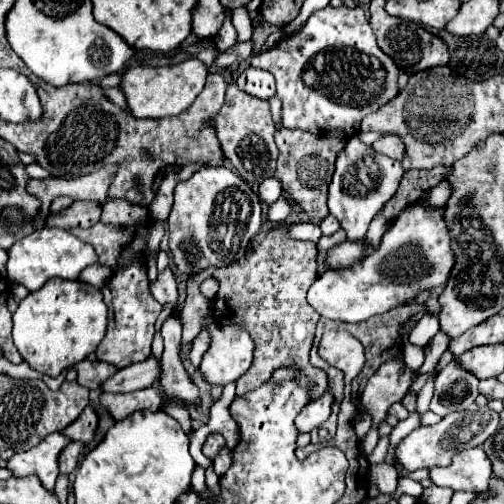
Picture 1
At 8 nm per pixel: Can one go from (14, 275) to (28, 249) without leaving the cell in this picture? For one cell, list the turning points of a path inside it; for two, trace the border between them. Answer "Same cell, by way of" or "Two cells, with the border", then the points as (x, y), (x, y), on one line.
Same cell, by way of (33, 254)

